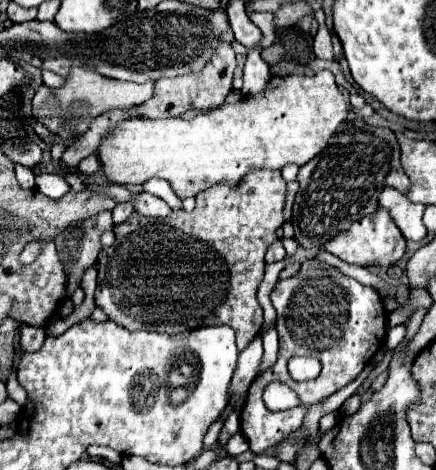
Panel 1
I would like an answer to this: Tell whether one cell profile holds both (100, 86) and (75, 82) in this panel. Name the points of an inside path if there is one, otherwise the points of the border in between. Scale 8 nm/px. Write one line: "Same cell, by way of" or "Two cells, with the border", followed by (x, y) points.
Same cell, by way of (87, 87)

